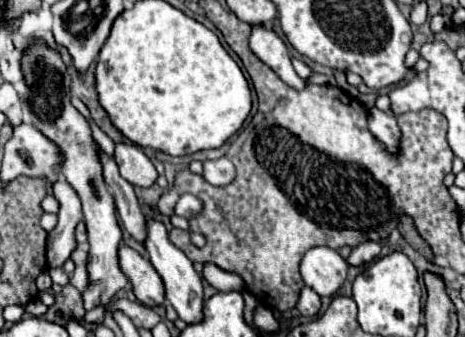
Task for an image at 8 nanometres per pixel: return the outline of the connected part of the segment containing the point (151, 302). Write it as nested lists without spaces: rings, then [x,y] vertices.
[[[121,246],[119,248],[119,264],[121,270],[125,272],[125,276],[131,280],[135,298],[149,306],[163,306],[165,302],[165,288],[161,282],[161,276],[157,274],[157,270],[153,268],[153,264],[143,258],[139,252],[135,252],[129,246]]]

